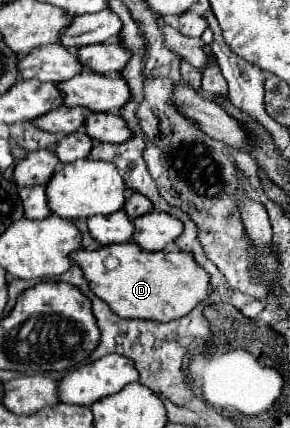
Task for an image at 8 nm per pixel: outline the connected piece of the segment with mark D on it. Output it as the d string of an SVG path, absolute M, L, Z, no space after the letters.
M129 241L107 245L99 251L79 249L71 259L85 271L91 291L105 299L113 313L125 319L153 319L167 323L185 317L211 295L209 273L185 251L145 251Z

